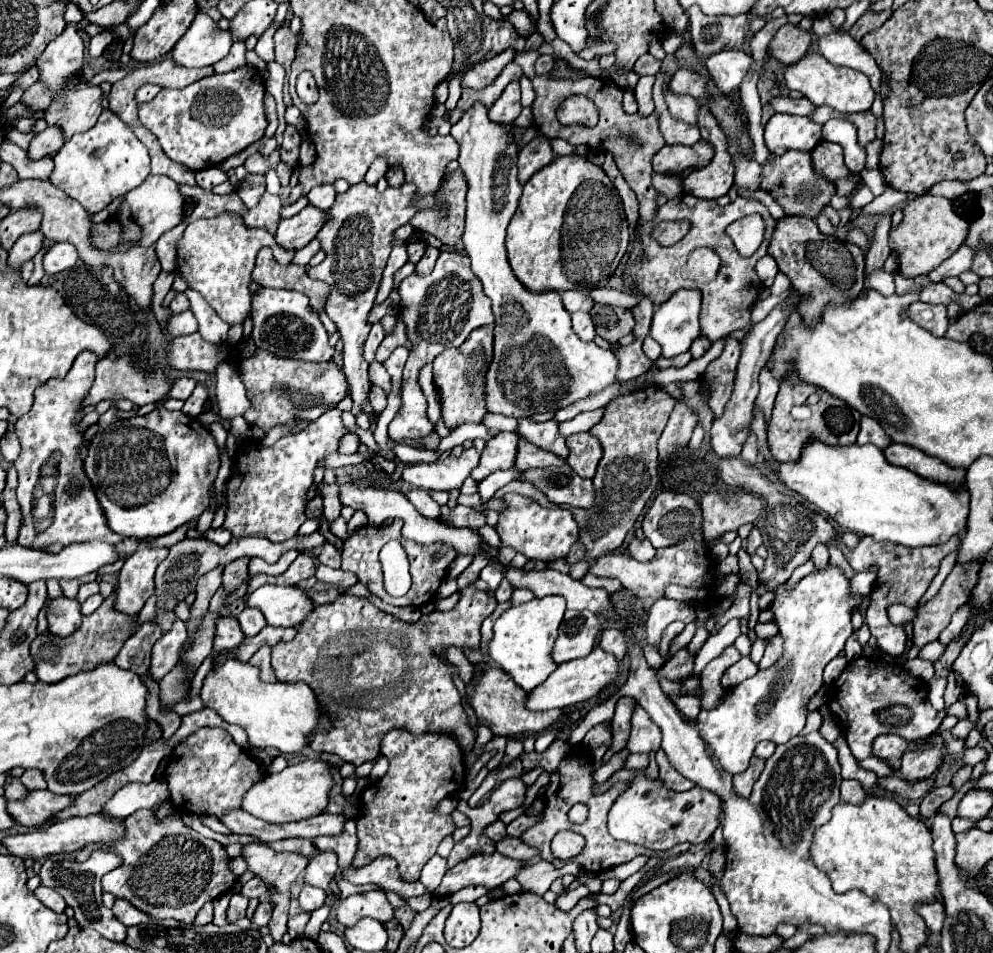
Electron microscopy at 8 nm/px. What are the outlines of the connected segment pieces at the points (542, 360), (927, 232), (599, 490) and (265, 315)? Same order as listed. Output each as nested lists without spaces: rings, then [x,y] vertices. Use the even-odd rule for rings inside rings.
[[[475,104],[451,126],[451,136],[459,142],[459,164],[467,176],[467,224],[463,234],[471,270],[481,280],[485,294],[493,300],[495,340],[493,360],[485,374],[485,406],[489,412],[521,418],[537,412],[551,412],[575,400],[601,392],[615,382],[617,358],[593,342],[581,342],[571,330],[571,316],[561,306],[559,292],[529,292],[511,272],[505,250],[505,230],[519,206],[521,184],[517,182],[517,144],[509,144],[511,130],[489,122],[487,108]],[[509,160],[509,174],[501,166]],[[495,168],[499,174],[495,200]]]
[[[931,194],[919,196],[905,204],[903,220],[897,228],[889,230],[889,246],[899,256],[899,274],[905,278],[915,278],[929,274],[935,266],[954,254],[967,236],[967,222],[953,210],[947,198],[935,198]]]
[[[649,386],[639,392],[619,396],[607,404],[603,420],[593,426],[591,434],[599,438],[603,446],[603,458],[592,479],[595,489],[595,502],[591,508],[575,508],[573,516],[579,522],[579,540],[587,548],[585,560],[571,564],[571,578],[581,580],[589,564],[601,558],[605,552],[617,550],[635,520],[643,514],[645,504],[653,496],[657,486],[657,440],[669,420],[669,414],[677,402],[663,392],[659,386]]]
[[[261,288],[253,300],[253,342],[277,356],[283,358],[301,358],[311,362],[325,362],[333,358],[335,348],[327,342],[327,330],[321,324],[319,316],[313,312],[309,298],[293,290],[275,290]]]

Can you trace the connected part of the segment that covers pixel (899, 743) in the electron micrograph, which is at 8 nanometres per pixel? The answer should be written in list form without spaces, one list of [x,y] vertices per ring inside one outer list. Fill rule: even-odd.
[[[889,734],[889,736],[879,736],[875,740],[875,752],[879,758],[887,760],[891,764],[891,768],[897,772],[899,766],[901,766],[901,754],[907,750],[912,750],[913,745],[907,740],[903,740],[901,736],[895,736],[895,734]]]

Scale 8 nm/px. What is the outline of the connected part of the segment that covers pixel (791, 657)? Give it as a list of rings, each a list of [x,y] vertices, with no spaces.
[[[827,564],[823,570],[815,570],[807,574],[793,588],[781,586],[775,592],[775,600],[769,610],[773,612],[775,622],[779,626],[779,634],[785,640],[783,656],[771,668],[759,670],[755,676],[727,690],[723,696],[723,702],[717,708],[701,710],[697,716],[697,730],[701,738],[705,740],[705,744],[709,744],[713,758],[719,760],[723,770],[731,774],[739,774],[749,766],[753,750],[761,740],[773,740],[783,744],[801,732],[807,718],[807,702],[823,686],[823,668],[843,650],[845,640],[853,634],[851,612],[857,610],[859,604],[861,604],[861,598],[851,594],[849,578],[845,578],[843,570],[833,564]]]

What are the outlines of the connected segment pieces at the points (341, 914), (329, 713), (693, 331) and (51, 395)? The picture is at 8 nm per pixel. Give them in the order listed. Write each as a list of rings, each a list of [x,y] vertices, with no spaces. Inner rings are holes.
[[[373,890],[373,892],[353,894],[343,898],[337,906],[337,920],[343,926],[353,926],[365,916],[375,918],[379,922],[387,922],[389,918],[393,918],[393,906],[389,904],[383,892]]]
[[[469,584],[469,586],[465,586],[465,588],[459,590],[459,602],[455,604],[453,610],[449,610],[449,612],[431,612],[431,614],[423,614],[421,620],[413,624],[407,624],[407,622],[403,622],[403,620],[399,620],[399,618],[395,618],[395,616],[391,616],[391,614],[385,614],[385,612],[377,610],[367,598],[359,598],[359,596],[339,596],[339,598],[337,598],[335,602],[331,602],[331,604],[323,604],[323,606],[317,606],[315,610],[311,610],[311,612],[307,614],[305,622],[303,622],[303,628],[299,626],[297,636],[293,638],[293,641],[277,644],[277,646],[273,648],[273,654],[271,654],[271,656],[273,656],[273,658],[271,658],[271,666],[273,666],[273,670],[275,670],[277,680],[279,680],[279,682],[299,682],[299,680],[305,682],[305,684],[315,692],[317,702],[319,702],[319,706],[321,706],[321,712],[323,712],[323,714],[329,718],[329,722],[331,722],[331,728],[329,728],[329,730],[325,730],[323,726],[319,726],[319,728],[309,736],[309,748],[315,750],[315,752],[337,754],[343,762],[349,762],[349,764],[353,764],[353,766],[361,766],[363,762],[371,762],[371,760],[375,760],[375,758],[379,756],[379,744],[381,744],[383,736],[385,736],[391,728],[407,728],[411,734],[427,734],[427,732],[431,732],[431,734],[451,734],[451,736],[459,742],[461,750],[463,750],[465,754],[469,754],[469,752],[473,750],[473,744],[475,744],[475,738],[477,738],[477,730],[471,728],[469,716],[467,716],[467,712],[461,708],[461,696],[459,696],[459,692],[457,692],[457,688],[455,688],[455,684],[453,684],[453,676],[451,676],[453,668],[451,668],[449,664],[445,664],[441,658],[445,656],[447,646],[457,646],[457,648],[471,646],[471,648],[479,648],[479,640],[481,640],[479,628],[481,628],[481,622],[495,610],[495,606],[497,606],[497,600],[495,600],[491,594],[481,592],[481,590],[477,590],[473,584]]]
[[[695,288],[679,290],[665,304],[657,306],[649,334],[661,344],[665,358],[687,352],[691,342],[701,336],[699,312],[701,292]]]
[[[81,352],[69,370],[65,378],[51,378],[49,382],[41,384],[35,390],[35,402],[33,408],[23,414],[15,422],[15,434],[19,436],[21,442],[21,456],[13,464],[15,470],[19,472],[19,488],[17,488],[17,500],[21,504],[21,514],[23,514],[23,524],[19,530],[19,544],[29,546],[29,548],[45,548],[49,544],[71,544],[71,542],[89,542],[89,540],[103,540],[109,544],[119,544],[123,536],[115,534],[109,530],[103,510],[99,508],[99,502],[93,494],[91,482],[85,478],[83,472],[83,458],[87,448],[79,448],[83,442],[83,434],[79,434],[79,426],[73,424],[73,418],[81,412],[81,406],[77,406],[77,400],[81,400],[81,394],[93,386],[93,370],[97,364],[97,356],[93,352]]]

